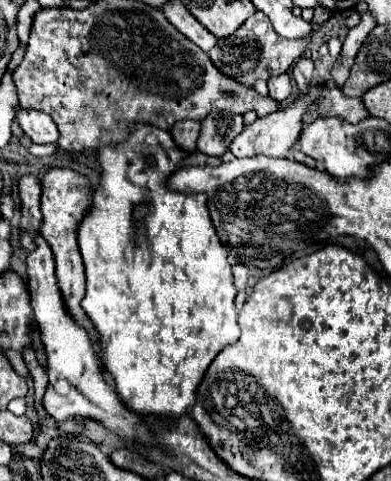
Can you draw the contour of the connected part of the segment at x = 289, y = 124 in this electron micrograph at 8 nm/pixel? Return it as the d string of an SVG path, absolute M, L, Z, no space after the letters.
M315 83L315 85L311 85L309 91L307 91L305 95L301 95L301 97L297 97L297 99L293 101L293 105L289 105L287 109L279 109L279 111L267 115L267 117L259 117L255 123L247 125L247 127L239 133L239 137L231 141L229 151L231 151L235 157L239 157L239 159L243 159L243 157L255 157L255 155L287 157L289 149L295 145L295 141L299 139L299 133L301 133L301 129L303 129L303 121L301 121L301 119L303 119L303 115L307 113L309 105L313 105L313 101L317 99L317 95L321 93L323 85L325 85L325 83Z

